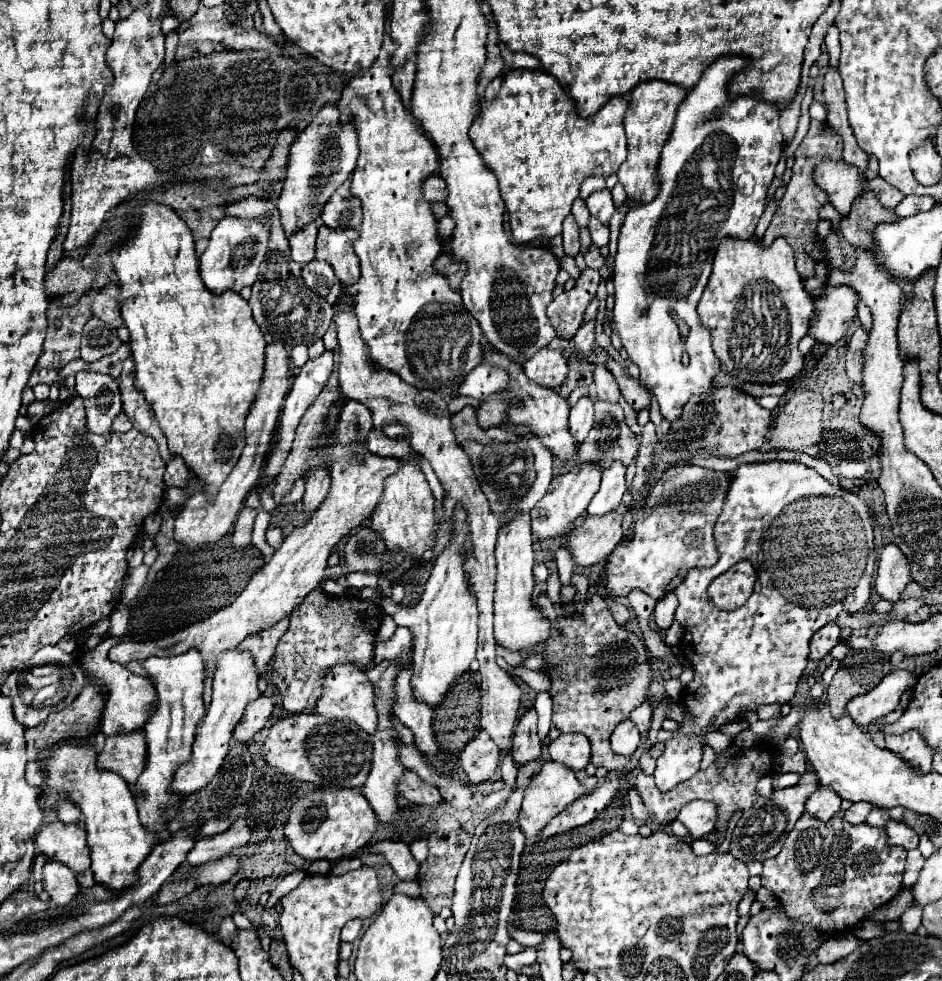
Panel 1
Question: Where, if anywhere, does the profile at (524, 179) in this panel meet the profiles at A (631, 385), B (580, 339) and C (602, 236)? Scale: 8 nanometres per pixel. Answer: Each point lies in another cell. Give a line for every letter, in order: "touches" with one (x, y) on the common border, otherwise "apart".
A: apart
B: apart
C: apart

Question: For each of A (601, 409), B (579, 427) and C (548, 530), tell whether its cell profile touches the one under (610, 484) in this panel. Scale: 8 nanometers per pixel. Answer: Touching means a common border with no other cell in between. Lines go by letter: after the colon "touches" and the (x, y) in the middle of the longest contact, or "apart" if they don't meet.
A: touches (613, 462)
B: apart
C: touches (596, 491)

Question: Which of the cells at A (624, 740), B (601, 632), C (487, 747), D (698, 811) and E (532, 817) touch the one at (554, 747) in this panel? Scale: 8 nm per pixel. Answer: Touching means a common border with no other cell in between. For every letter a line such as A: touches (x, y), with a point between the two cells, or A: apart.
A: apart
B: touches (585, 737)
C: apart
D: apart
E: touches (563, 764)

